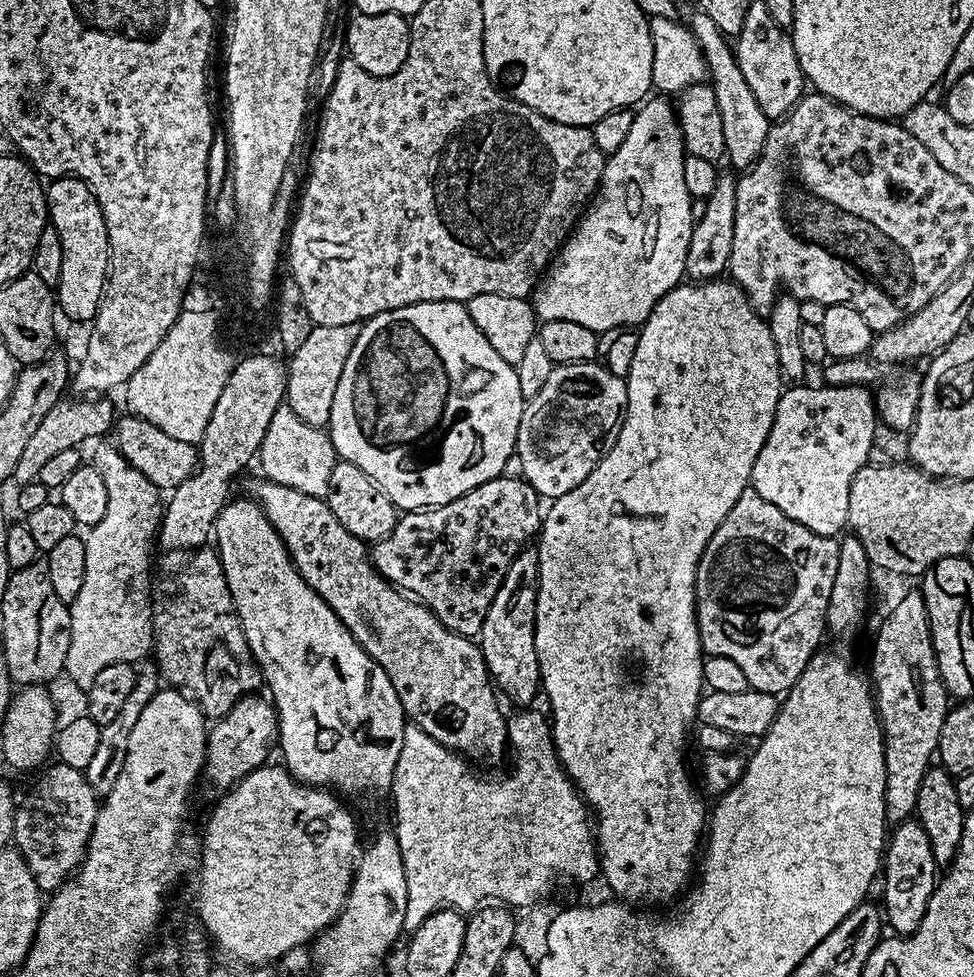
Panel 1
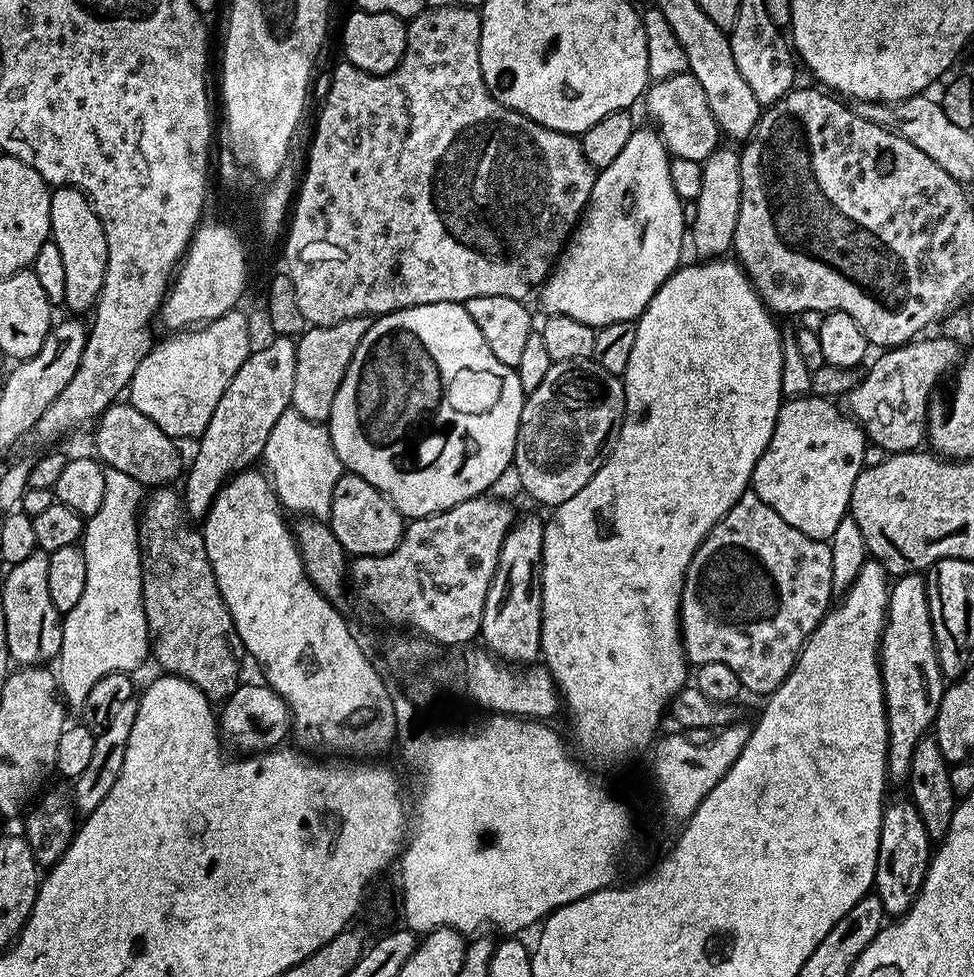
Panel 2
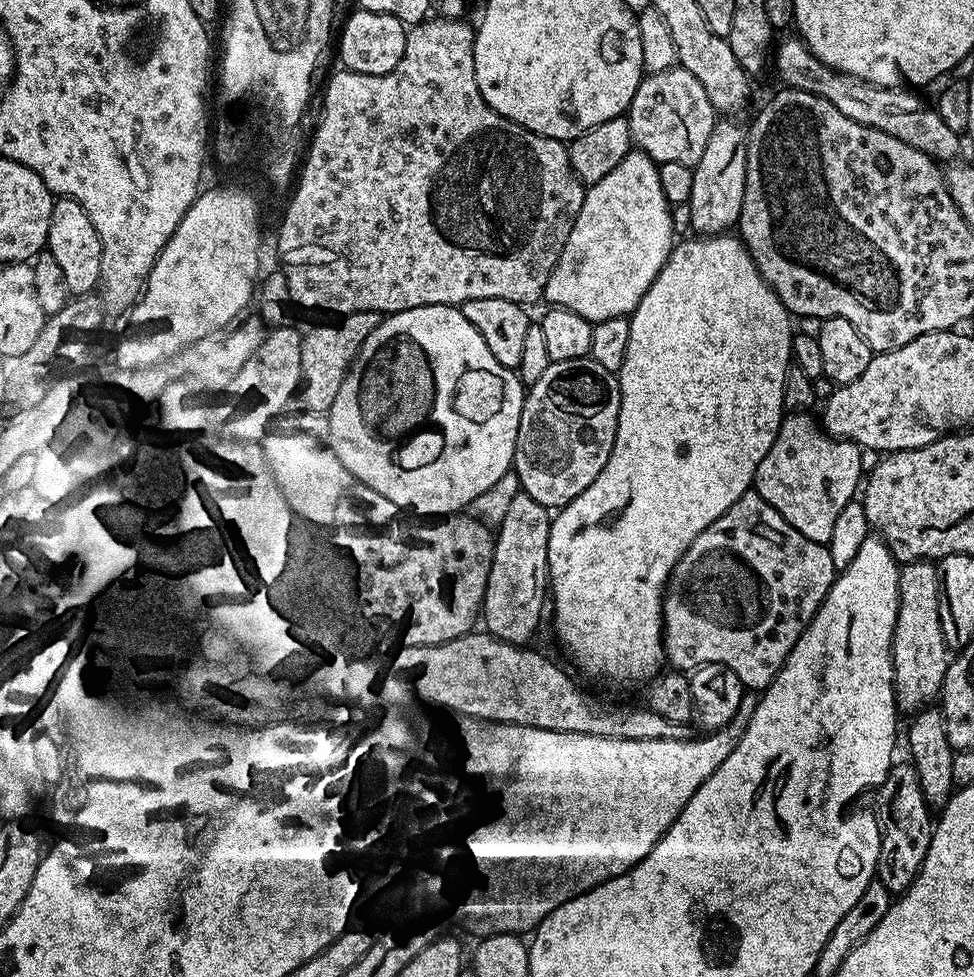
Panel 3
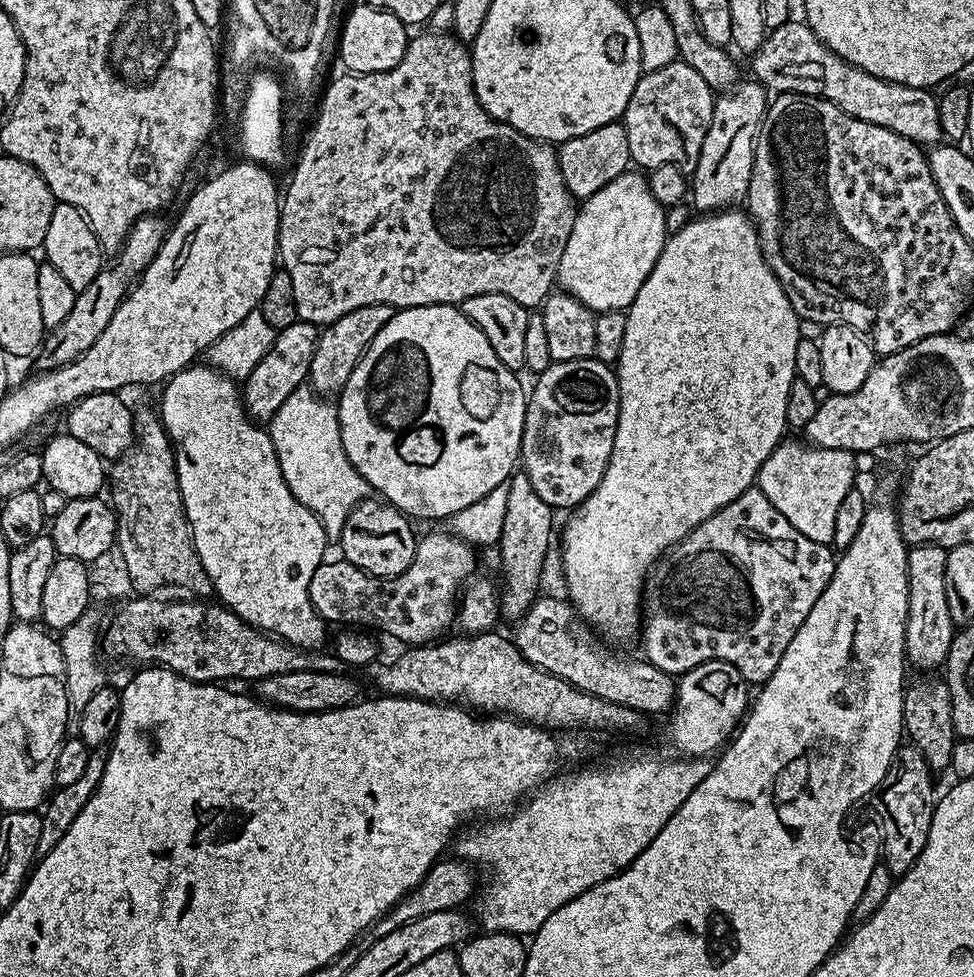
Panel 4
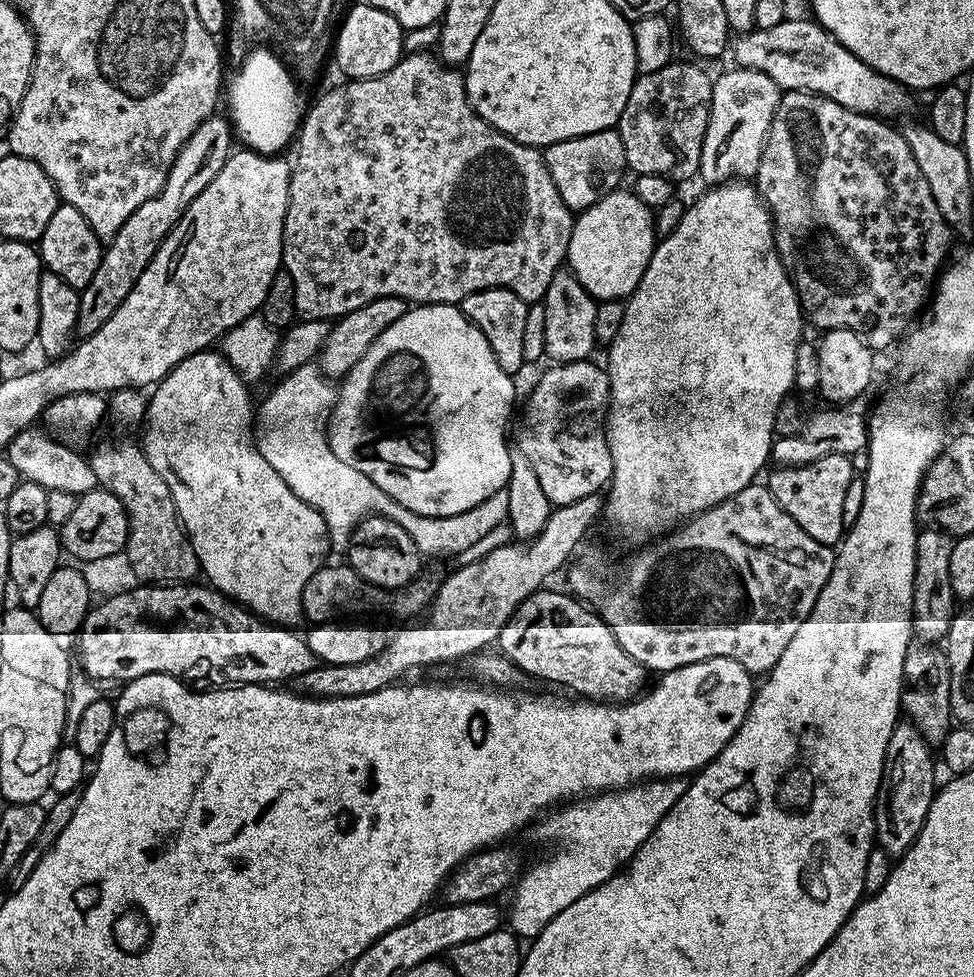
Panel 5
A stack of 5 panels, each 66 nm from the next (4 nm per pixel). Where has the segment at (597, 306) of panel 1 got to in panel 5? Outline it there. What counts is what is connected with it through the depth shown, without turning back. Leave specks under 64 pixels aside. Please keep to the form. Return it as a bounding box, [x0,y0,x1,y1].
[566,190,658,302]

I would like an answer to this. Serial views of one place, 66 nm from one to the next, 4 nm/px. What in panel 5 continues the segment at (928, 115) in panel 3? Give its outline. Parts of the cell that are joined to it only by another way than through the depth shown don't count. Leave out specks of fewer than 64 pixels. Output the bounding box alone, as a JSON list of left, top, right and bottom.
[730,19,914,118]

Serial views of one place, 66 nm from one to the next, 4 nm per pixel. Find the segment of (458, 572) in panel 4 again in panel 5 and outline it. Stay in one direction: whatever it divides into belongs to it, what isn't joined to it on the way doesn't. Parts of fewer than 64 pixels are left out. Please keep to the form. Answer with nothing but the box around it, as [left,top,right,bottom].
[302,562,434,625]

